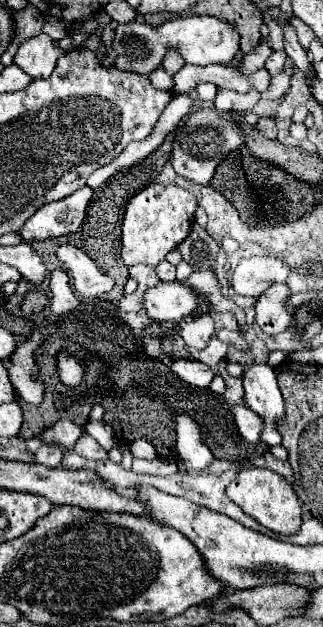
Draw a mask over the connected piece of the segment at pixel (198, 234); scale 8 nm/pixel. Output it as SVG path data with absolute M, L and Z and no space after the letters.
M192 223L192 229L186 241L178 245L178 251L182 253L182 259L186 259L190 265L198 269L210 269L210 265L216 259L218 245L216 241L212 241L212 237L204 227L200 227L198 223Z

